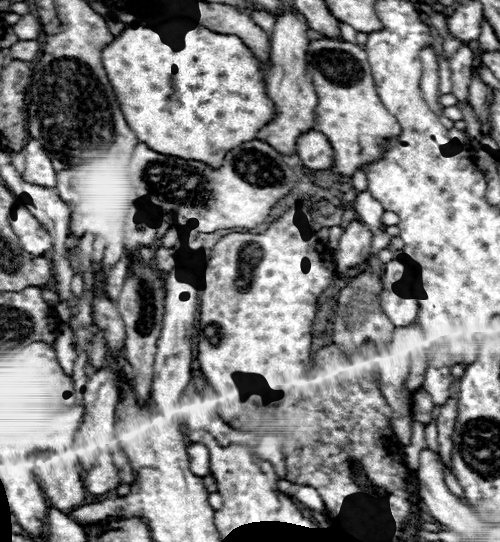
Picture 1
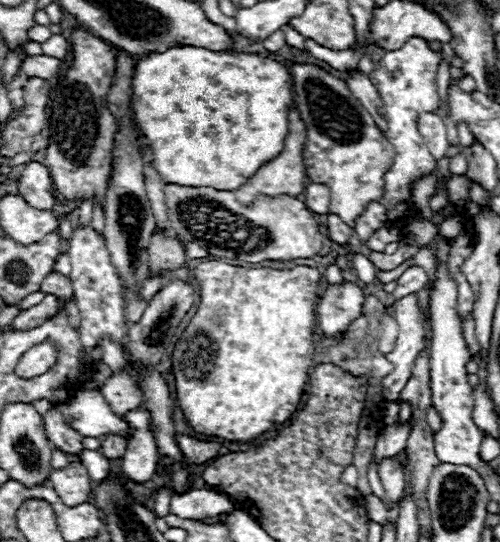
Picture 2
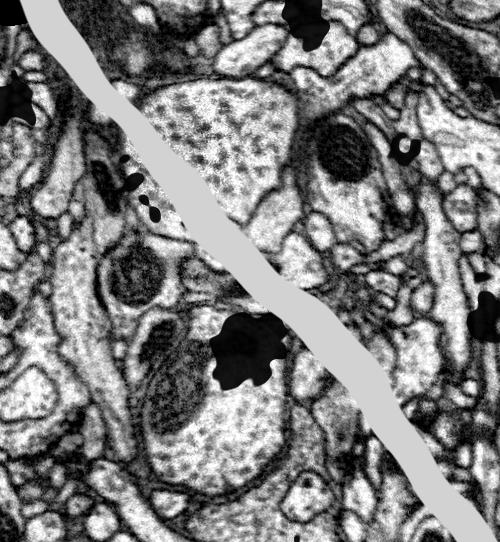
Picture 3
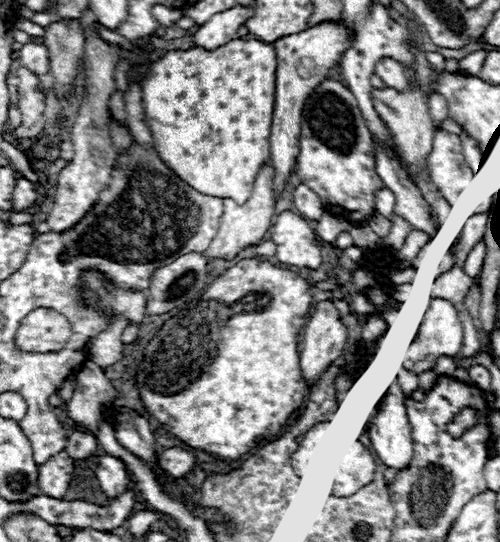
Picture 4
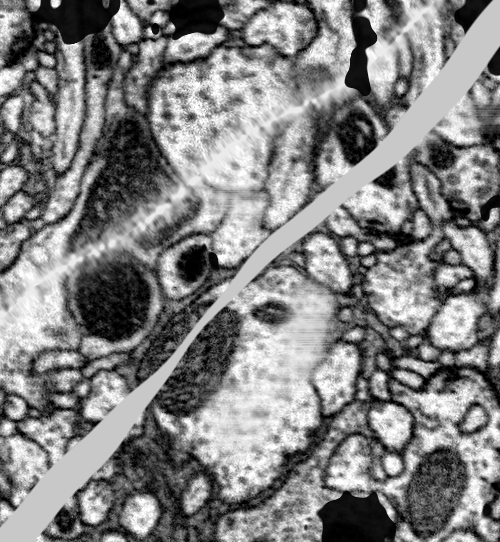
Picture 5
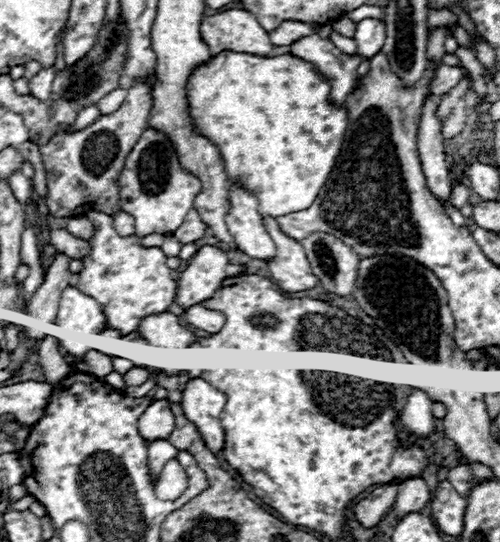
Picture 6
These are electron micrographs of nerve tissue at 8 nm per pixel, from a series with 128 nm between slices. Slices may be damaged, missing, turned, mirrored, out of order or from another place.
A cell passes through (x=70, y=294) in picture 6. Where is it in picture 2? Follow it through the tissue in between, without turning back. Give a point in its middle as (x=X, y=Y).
(x=407, y=347)

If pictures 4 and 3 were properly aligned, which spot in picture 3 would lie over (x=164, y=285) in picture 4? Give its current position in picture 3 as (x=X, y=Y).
(x=151, y=327)

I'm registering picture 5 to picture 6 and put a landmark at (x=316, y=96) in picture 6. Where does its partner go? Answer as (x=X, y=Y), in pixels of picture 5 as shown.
(x=184, y=89)

